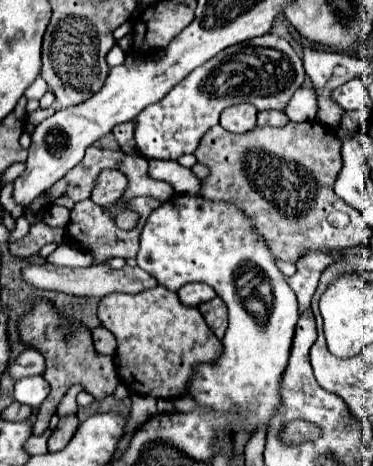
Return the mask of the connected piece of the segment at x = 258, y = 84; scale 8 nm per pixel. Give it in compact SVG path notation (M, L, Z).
M265 34L235 46L225 48L219 52L215 58L205 62L203 66L195 68L183 82L179 82L161 102L147 106L137 118L137 130L135 130L135 142L139 150L143 152L145 158L155 158L155 160L177 160L183 154L193 154L195 148L201 142L201 136L211 126L219 124L219 114L227 106L235 106L241 102L251 102L257 110L285 110L285 104L289 104L293 92L303 84L305 70L299 60L299 56L293 52L291 44L275 34Z

